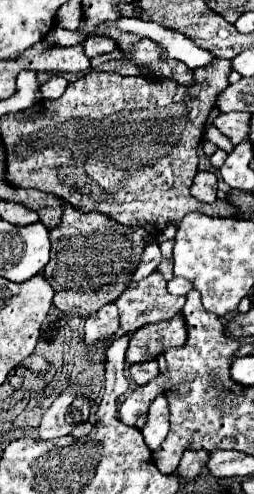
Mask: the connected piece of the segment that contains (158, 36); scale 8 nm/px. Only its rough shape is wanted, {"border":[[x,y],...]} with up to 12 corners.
{"border":[[119,17],[97,25],[155,41],[167,59],[191,71],[217,59],[187,35],[143,19]]}

